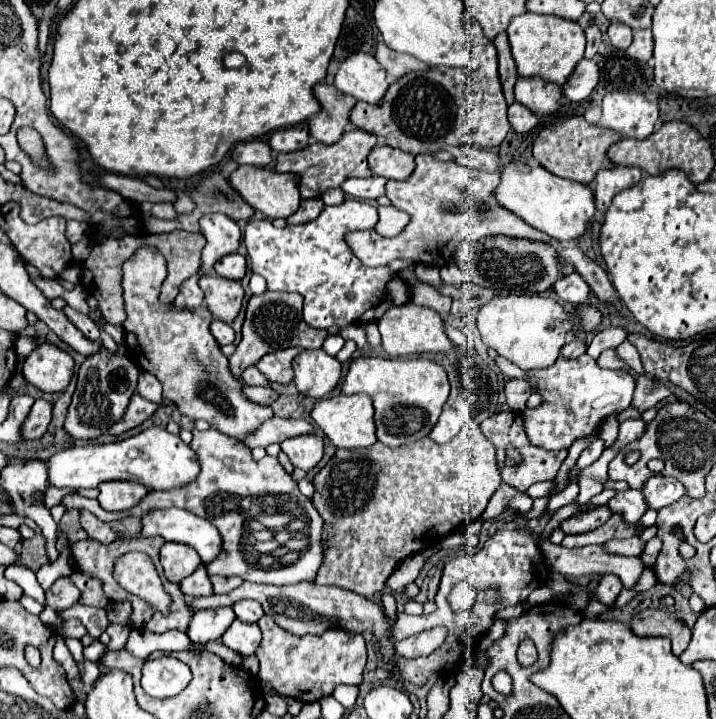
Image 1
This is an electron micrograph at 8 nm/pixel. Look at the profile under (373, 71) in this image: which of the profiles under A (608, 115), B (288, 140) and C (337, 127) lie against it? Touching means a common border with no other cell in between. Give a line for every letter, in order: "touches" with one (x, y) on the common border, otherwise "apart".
A: apart
B: apart
C: touches (344, 92)

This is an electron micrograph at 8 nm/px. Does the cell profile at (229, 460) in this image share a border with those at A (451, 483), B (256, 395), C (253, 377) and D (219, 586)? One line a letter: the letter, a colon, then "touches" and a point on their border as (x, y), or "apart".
A: touches (320, 536)
B: apart
C: apart
D: touches (227, 576)

